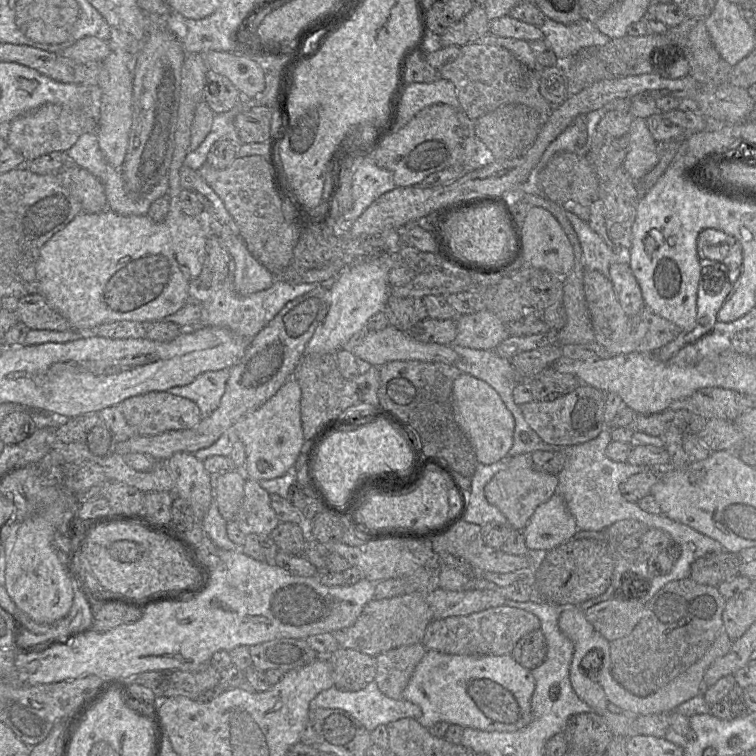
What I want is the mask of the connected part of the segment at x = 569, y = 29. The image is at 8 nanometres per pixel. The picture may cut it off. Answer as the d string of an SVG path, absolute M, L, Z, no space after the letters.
M545 18L539 28L559 61L569 59L585 48L599 48L611 40L595 23L585 19L565 25Z

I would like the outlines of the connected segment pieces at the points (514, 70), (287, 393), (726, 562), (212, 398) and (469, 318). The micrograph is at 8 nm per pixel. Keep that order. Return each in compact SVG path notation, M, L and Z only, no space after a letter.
M486 34L479 41L460 47L458 57L438 70L441 78L451 81L456 88L461 109L476 121L505 104L524 104L546 117L554 108L539 92L541 69L525 40Z
M291 377L267 402L232 425L245 447L244 474L247 478L256 481L270 480L281 477L296 467L304 446L300 401L300 385Z
M727 551L709 554L693 562L689 578L698 584L718 587L738 576L741 564L738 555Z
M230 369L207 371L194 381L182 386L175 386L168 391L195 402L202 417L208 417L220 405L230 378Z
M486 308L456 317L455 345L494 350L510 334L504 323Z

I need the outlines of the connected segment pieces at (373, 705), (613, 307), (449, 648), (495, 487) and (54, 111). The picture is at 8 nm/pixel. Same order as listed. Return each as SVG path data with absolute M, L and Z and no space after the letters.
M375 680L359 691L342 691L332 686L320 692L312 699L310 709L315 708L335 708L344 710L358 720L369 732L373 731L379 725L387 725L398 719L419 719L422 714L422 710L417 704L405 699L395 700L384 695L379 690Z
M585 270L583 287L594 331L594 341L602 345L611 355L634 351L653 353L682 332L676 324L656 314L647 306L634 316L627 315L610 278L597 270Z
M502 605L467 616L434 619L427 626L421 643L427 650L447 654L504 655L512 653L521 637L538 629L540 629L540 621L534 614L524 609Z
M530 454L506 459L506 466L497 472L484 488L487 501L507 518L512 529L523 531L536 508L557 493L557 475L540 472L532 466Z
M45 104L11 121L7 146L18 151L26 163L54 151L67 152L83 134L79 118L59 104Z

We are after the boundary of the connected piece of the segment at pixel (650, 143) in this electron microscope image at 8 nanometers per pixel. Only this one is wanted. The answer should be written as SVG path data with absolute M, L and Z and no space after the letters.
M634 118L628 133L628 153L623 161L622 167L633 180L641 180L656 166L658 161L657 142L647 128L646 119Z

